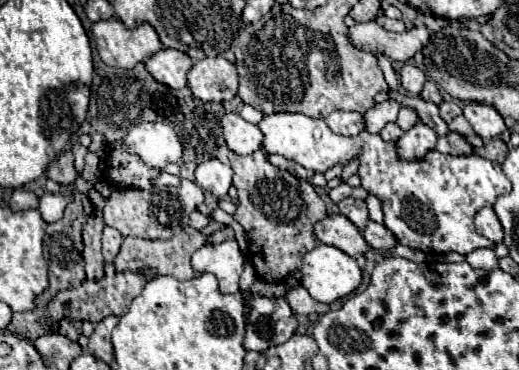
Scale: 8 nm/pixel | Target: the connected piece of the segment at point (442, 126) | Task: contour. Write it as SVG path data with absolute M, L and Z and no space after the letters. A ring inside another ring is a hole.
M389 92L389 96L395 98L395 100L399 100L403 106L409 106L409 108L417 110L417 114L419 114L419 118L423 120L423 124L431 126L437 136L447 136L447 134L451 134L447 122L443 122L443 120L439 118L439 114L437 114L437 104L425 102L425 100L421 100L421 98L411 98L411 96L405 96L405 94L399 94L399 92Z

